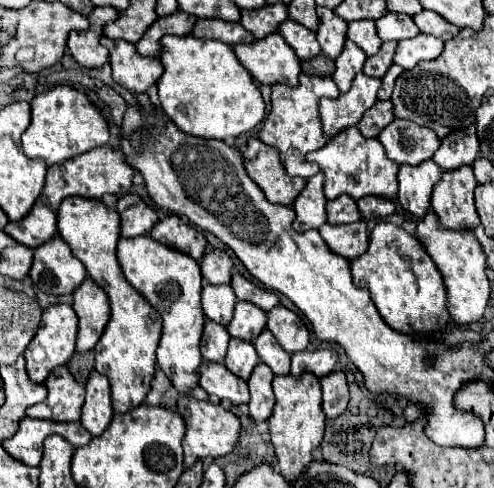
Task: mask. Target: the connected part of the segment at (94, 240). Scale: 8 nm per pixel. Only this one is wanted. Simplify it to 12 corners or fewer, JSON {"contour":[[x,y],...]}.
{"contour":[[69,196],[59,236],[111,302],[95,370],[115,412],[151,388],[159,312],[125,280],[119,214]]}

